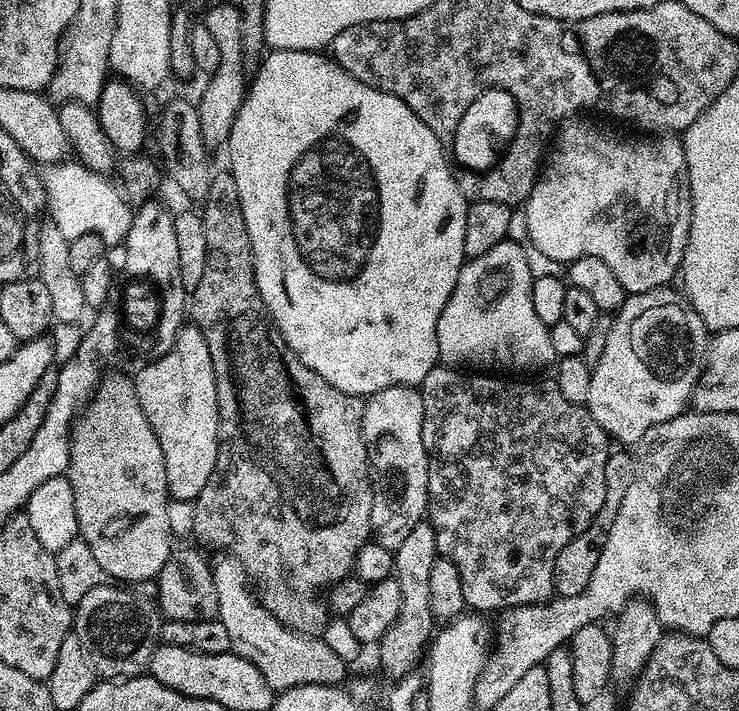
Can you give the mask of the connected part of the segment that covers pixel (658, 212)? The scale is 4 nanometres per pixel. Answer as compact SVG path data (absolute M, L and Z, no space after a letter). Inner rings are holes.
M569 118L557 127L546 163L522 205L528 240L546 258L565 266L583 256L602 258L628 294L671 285L672 275L675 272L677 275L684 263L692 221L692 195L683 139L676 134L615 136L580 119L584 118Z

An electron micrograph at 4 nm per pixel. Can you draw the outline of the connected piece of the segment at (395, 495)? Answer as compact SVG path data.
M399 384L398 386L390 386L378 390L372 396L364 400L364 413L362 414L362 438L366 444L368 451L368 475L372 477L372 505L370 506L370 522L372 523L371 535L374 537L375 543L386 546L390 549L396 549L402 546L402 542L406 538L406 534L410 534L410 530L414 530L414 526L422 519L425 519L428 510L428 455L426 454L426 446L422 442L422 398L419 391L415 387Z

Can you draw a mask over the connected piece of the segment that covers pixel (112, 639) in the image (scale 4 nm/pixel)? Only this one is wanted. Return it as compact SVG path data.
M109 582L92 588L74 606L74 634L82 642L97 677L108 682L145 675L156 645L161 643L162 617L151 599Z

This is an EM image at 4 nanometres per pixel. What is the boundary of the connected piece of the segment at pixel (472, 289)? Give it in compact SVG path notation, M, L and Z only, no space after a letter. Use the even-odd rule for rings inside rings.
M503 240L498 242L498 246L486 250L486 254L465 259L458 282L438 318L439 363L457 370L483 370L488 374L536 374L532 372L546 367L548 363L551 365L557 357L554 346L550 346L549 325L538 319L530 298L533 279L530 262L526 262L522 246L513 240Z

